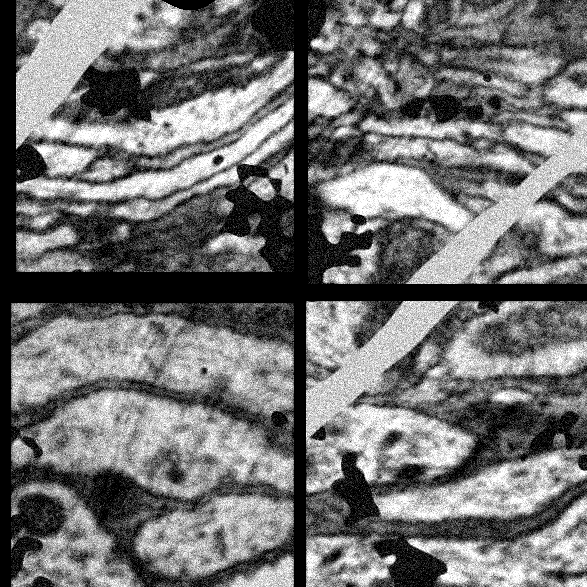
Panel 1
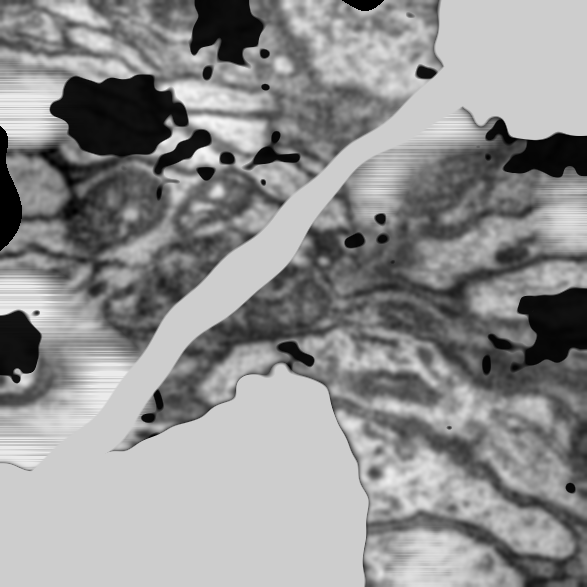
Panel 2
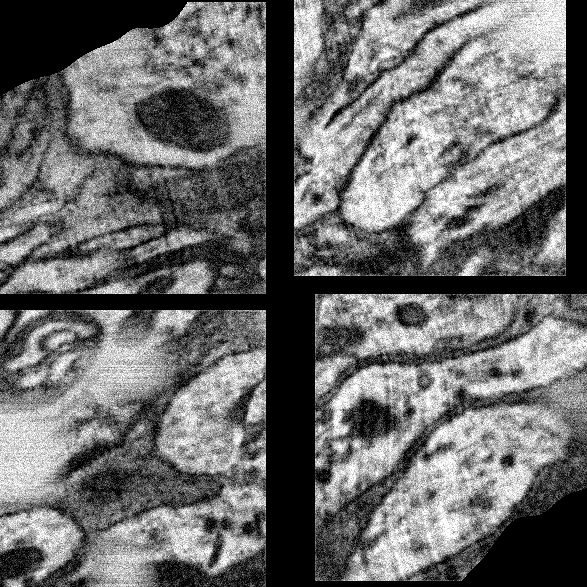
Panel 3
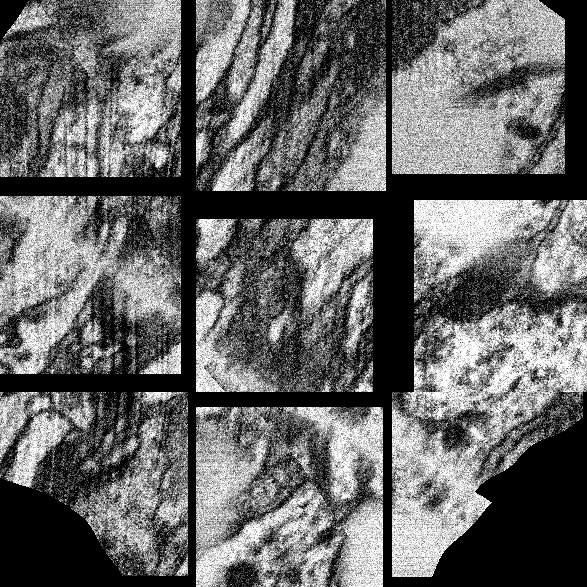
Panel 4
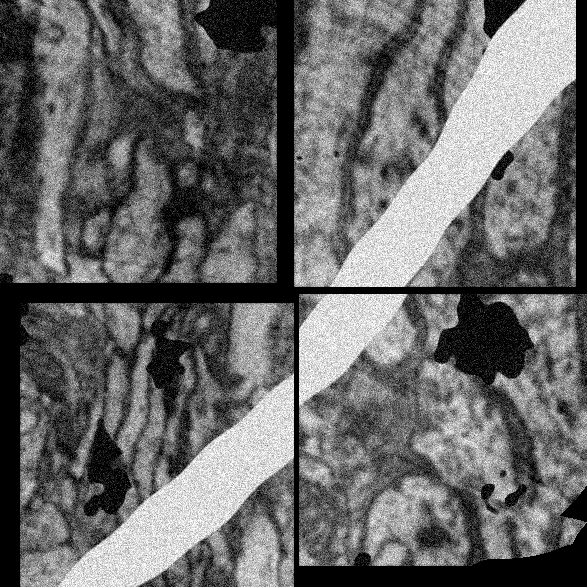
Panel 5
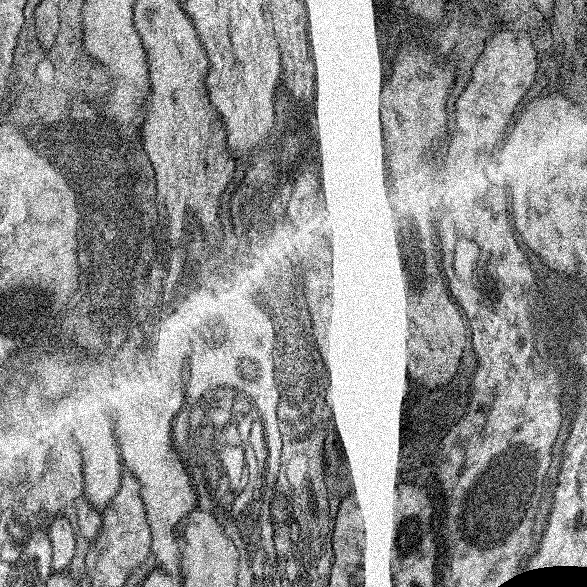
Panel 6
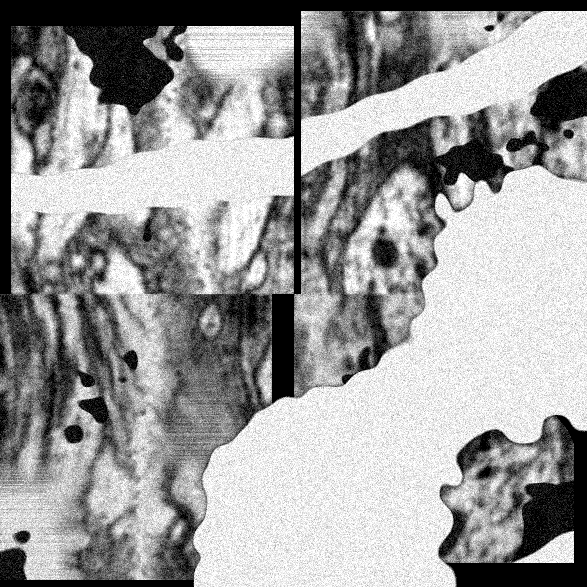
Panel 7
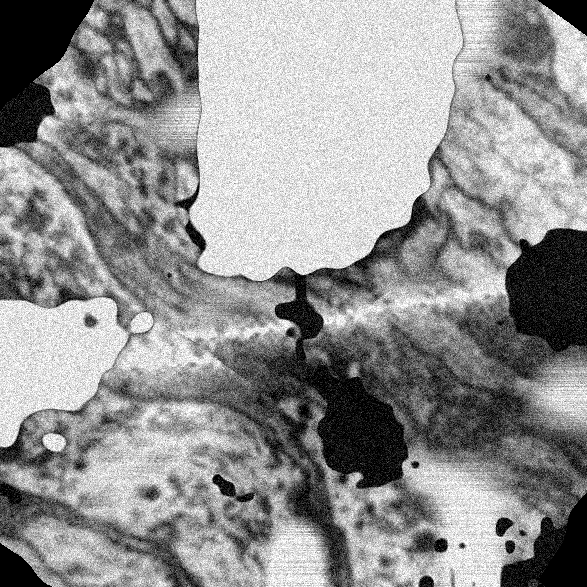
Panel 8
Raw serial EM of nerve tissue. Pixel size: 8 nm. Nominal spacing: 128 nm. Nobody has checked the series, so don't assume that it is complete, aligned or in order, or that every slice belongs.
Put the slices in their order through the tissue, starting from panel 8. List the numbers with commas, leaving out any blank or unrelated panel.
8, 4, 7, 1, 5, 2, 6, 3

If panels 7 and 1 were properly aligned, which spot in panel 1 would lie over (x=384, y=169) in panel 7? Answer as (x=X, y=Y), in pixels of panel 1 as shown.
(x=499, y=423)

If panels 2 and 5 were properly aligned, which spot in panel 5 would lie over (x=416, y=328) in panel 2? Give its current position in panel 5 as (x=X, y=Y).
(x=266, y=131)

